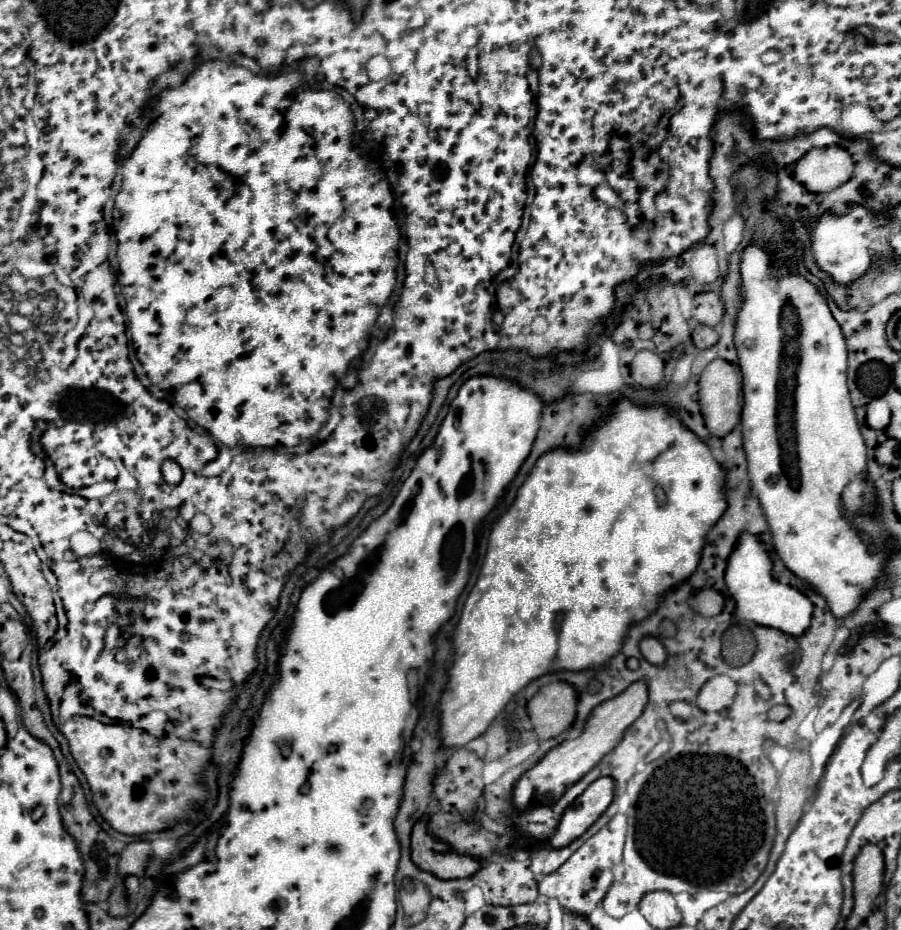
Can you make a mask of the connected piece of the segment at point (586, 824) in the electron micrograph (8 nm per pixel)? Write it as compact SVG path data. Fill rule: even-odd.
M602 776L592 782L584 794L580 794L574 804L564 812L556 834L548 840L552 848L568 846L572 840L582 836L610 806L614 798L614 778Z

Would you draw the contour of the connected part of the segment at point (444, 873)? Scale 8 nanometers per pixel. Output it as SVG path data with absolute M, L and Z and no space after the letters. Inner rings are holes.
M422 818L412 828L412 846L410 846L412 862L420 870L426 870L442 880L472 876L480 868L480 862L476 862L474 858L464 858L462 854L452 854L448 846L436 842L426 832L426 822L428 818Z

